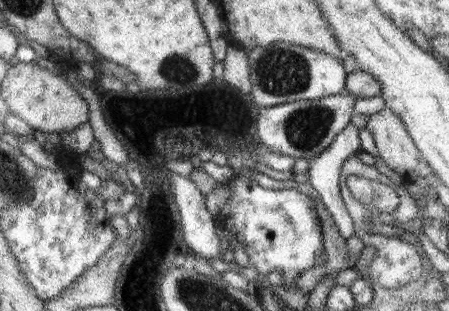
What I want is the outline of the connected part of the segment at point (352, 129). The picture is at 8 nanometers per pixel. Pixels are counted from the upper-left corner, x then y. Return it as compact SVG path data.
M351 122L348 123L340 132L337 132L333 143L311 160L308 169L309 180L307 180L307 182L310 183L321 196L326 210L328 210L329 215L334 219L343 239L350 238L355 232L353 218L348 214L347 208L344 206L344 201L342 201L342 195L340 195L338 180L340 180L342 163L347 158L350 158L350 156L357 155L361 152L358 130L358 127L354 124Z

